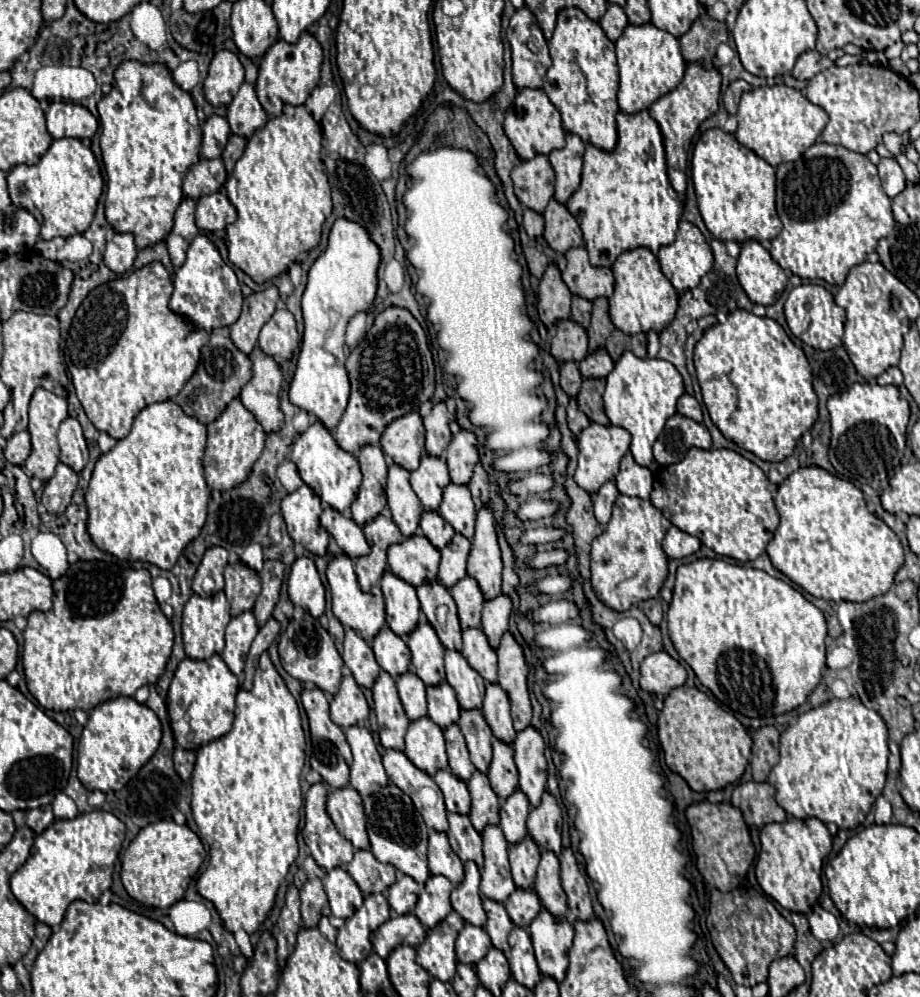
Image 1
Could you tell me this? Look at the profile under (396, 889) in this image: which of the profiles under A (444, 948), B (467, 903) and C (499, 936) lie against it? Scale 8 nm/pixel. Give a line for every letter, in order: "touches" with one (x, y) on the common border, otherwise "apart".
A: apart
B: apart
C: apart

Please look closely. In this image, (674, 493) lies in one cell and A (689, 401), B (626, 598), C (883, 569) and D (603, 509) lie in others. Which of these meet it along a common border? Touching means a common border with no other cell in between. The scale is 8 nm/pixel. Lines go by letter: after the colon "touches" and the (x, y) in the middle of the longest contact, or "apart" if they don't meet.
A: apart
B: touches (660, 512)
C: touches (778, 519)
D: apart

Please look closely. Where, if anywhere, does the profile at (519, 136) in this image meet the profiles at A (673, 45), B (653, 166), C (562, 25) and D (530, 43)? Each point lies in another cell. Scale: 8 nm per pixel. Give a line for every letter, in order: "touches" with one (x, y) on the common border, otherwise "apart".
A: apart
B: apart
C: touches (556, 108)
D: touches (530, 88)

